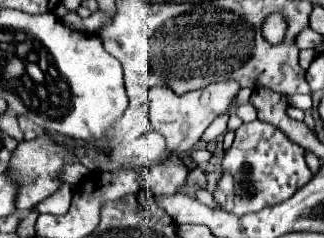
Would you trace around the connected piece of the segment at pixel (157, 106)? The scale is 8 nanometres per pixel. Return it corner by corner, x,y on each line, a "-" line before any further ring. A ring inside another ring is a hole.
235,80
209,84
209,86
201,88
201,90
191,90
191,92
185,92
181,96
175,94
173,90
165,88
165,86
151,88
147,92
147,108
149,108
151,128
165,138
167,152
185,154
191,146
197,144
201,134
207,130
207,126
215,118
219,118
223,114
229,114
231,108
237,108
239,90
241,90
241,86
235,84

